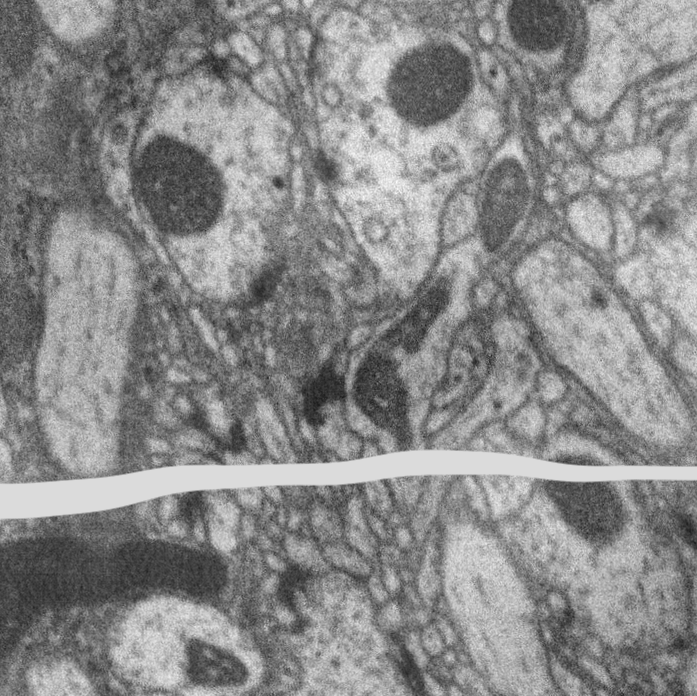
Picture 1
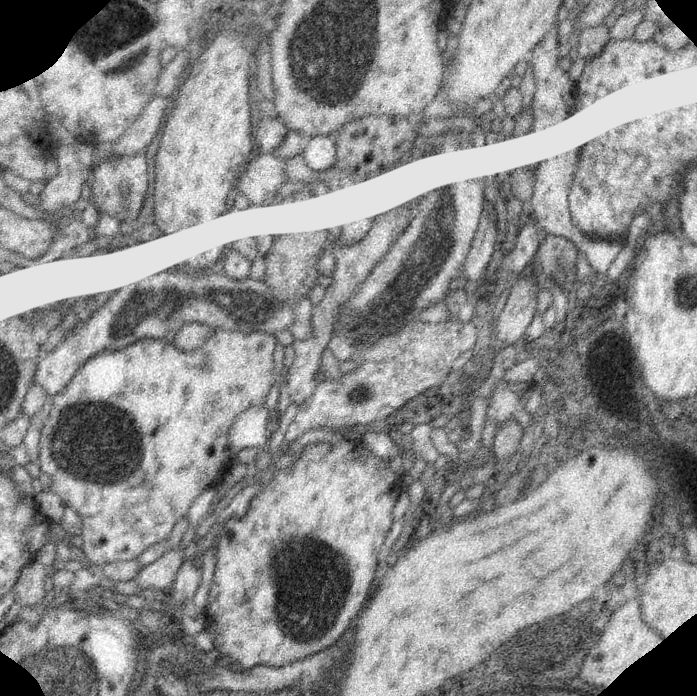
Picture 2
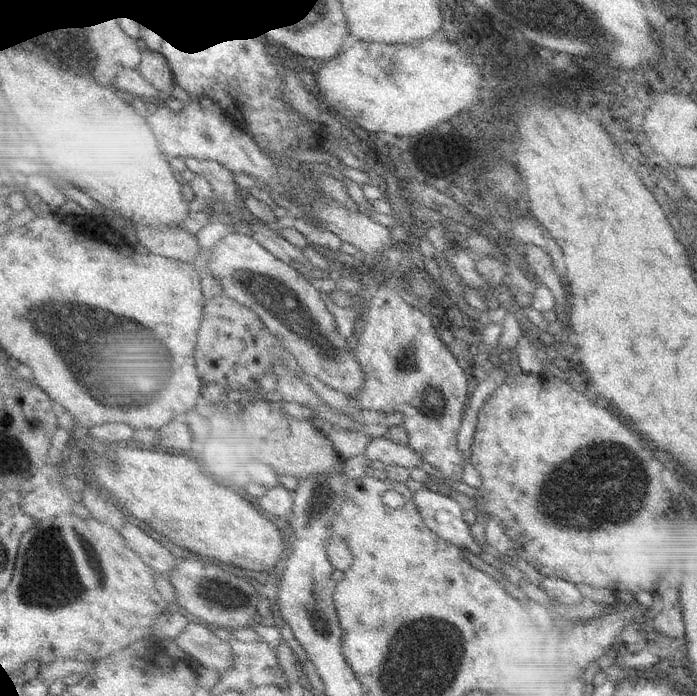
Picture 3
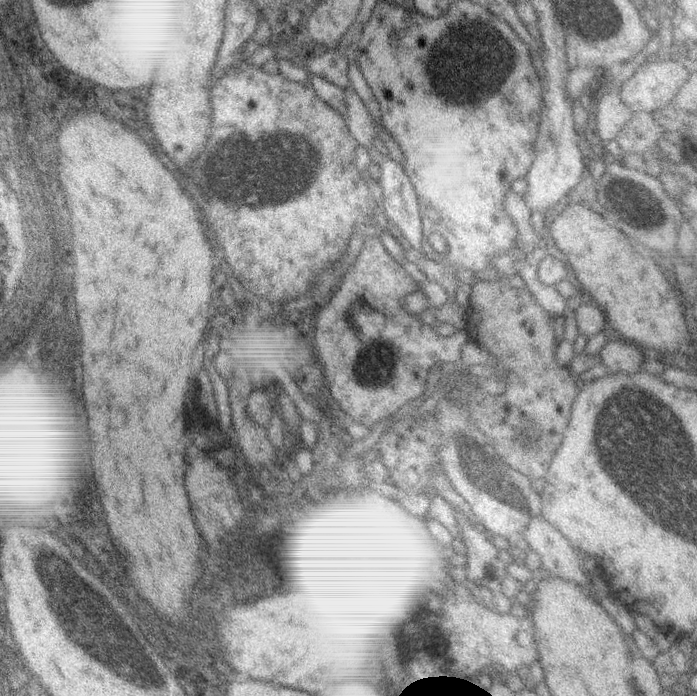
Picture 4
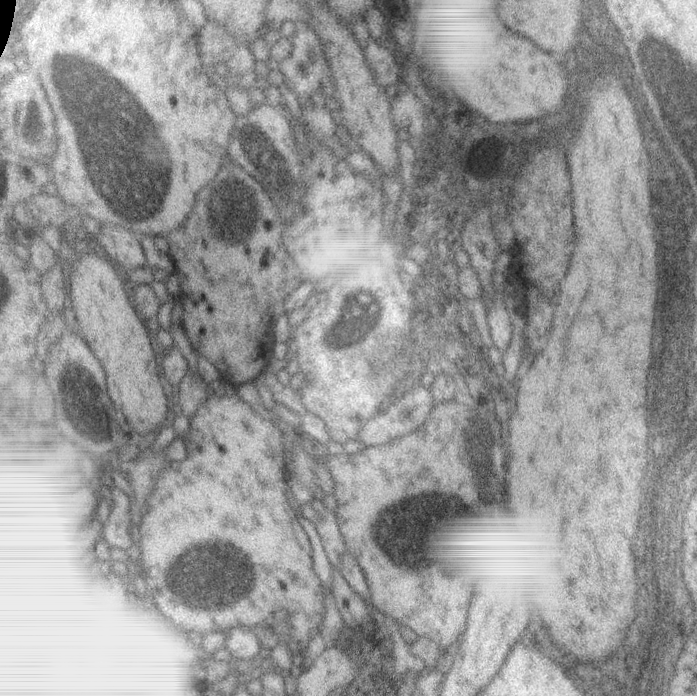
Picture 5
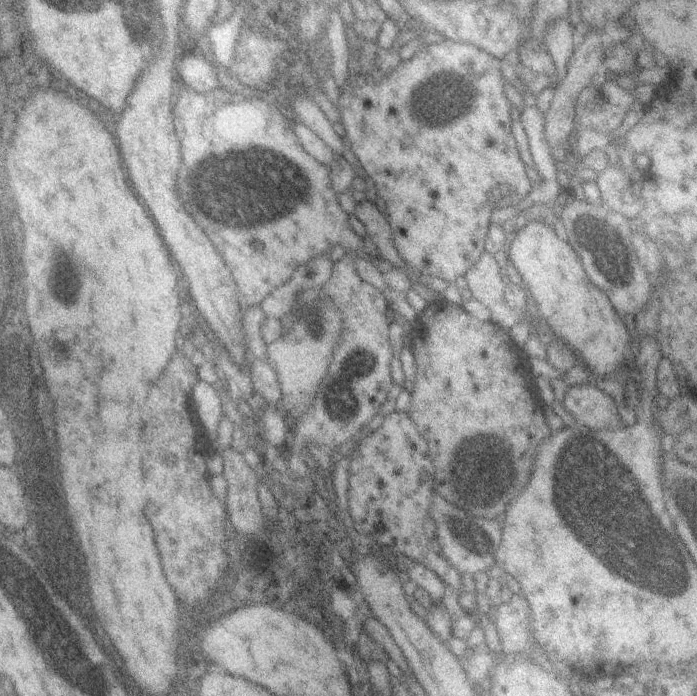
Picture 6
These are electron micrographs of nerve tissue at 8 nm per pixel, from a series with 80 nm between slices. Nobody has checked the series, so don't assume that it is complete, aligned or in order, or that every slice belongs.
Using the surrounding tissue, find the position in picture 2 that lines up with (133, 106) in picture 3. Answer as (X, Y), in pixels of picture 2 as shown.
(563, 17)

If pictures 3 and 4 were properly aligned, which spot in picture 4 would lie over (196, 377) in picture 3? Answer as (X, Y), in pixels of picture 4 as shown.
(573, 407)

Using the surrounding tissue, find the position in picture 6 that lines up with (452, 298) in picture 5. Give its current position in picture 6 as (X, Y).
(250, 415)

